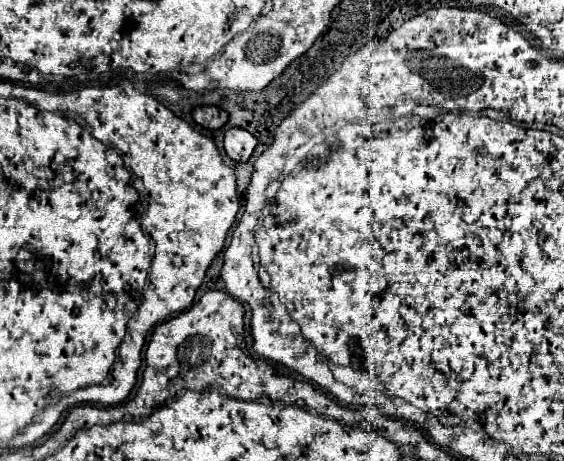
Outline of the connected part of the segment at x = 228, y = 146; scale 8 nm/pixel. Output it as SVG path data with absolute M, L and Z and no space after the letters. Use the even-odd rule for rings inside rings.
M230 127L224 135L224 149L234 161L248 161L256 147L256 137L240 127Z

